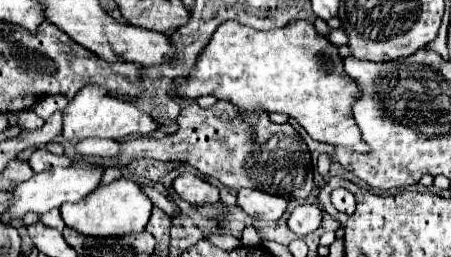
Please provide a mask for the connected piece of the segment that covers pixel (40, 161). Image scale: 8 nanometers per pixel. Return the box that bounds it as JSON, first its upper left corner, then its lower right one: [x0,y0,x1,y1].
[29,148,71,172]

